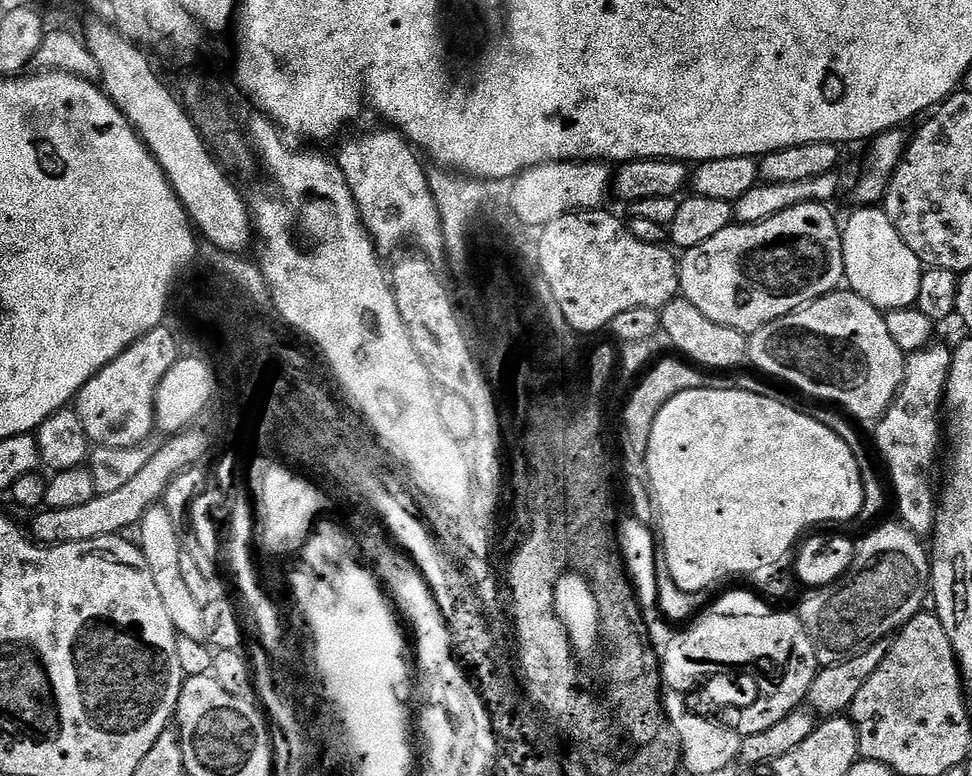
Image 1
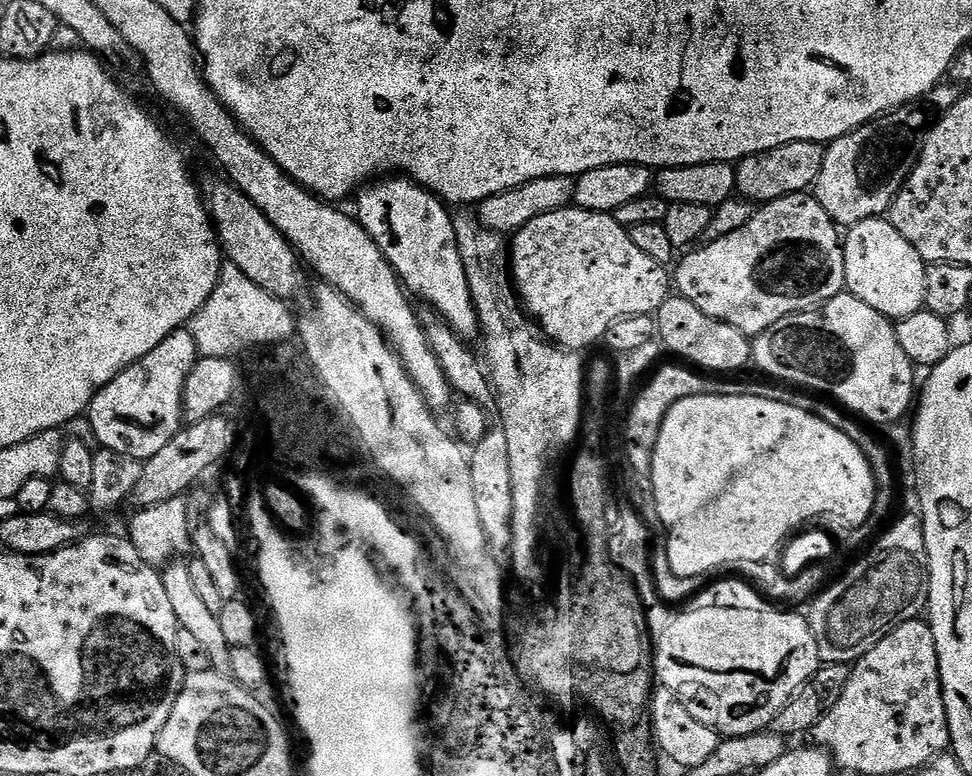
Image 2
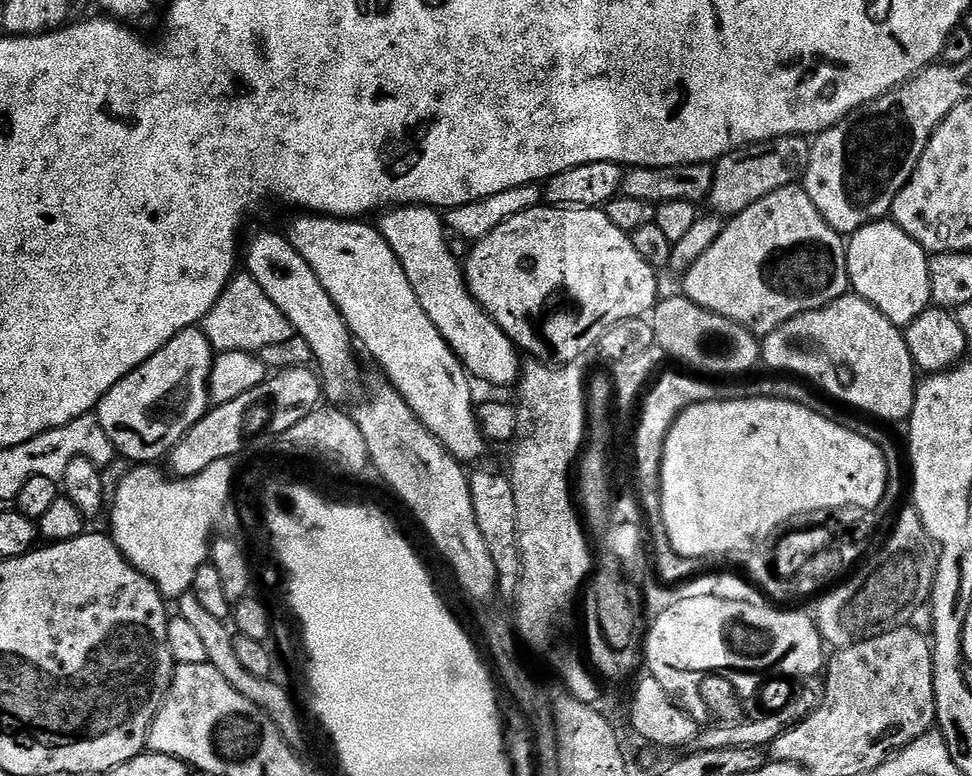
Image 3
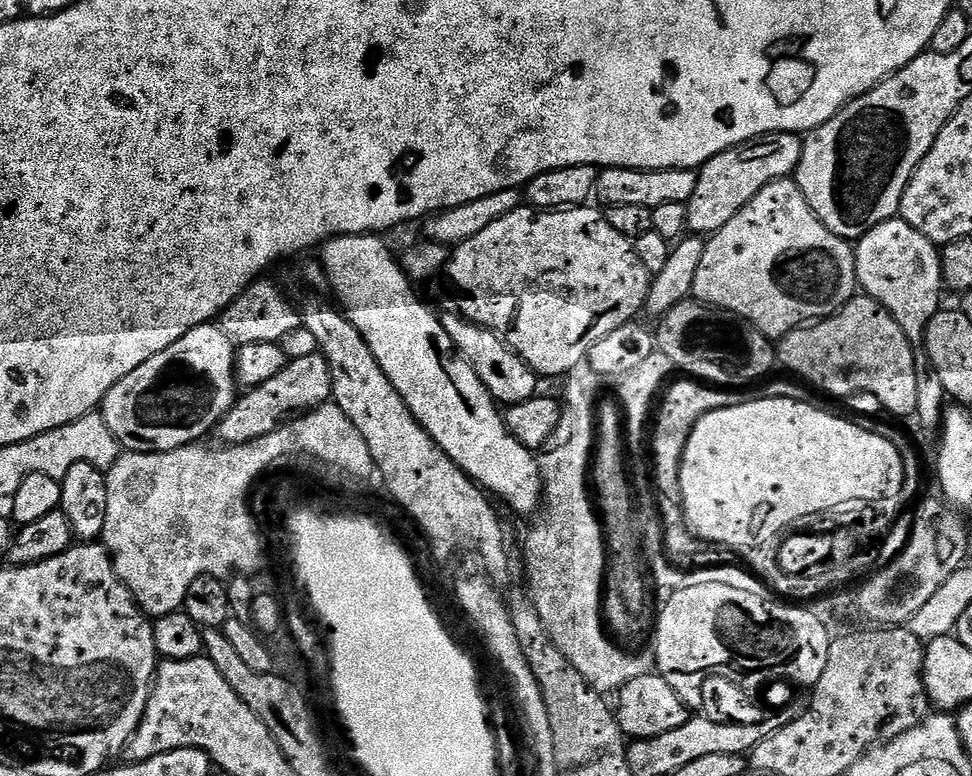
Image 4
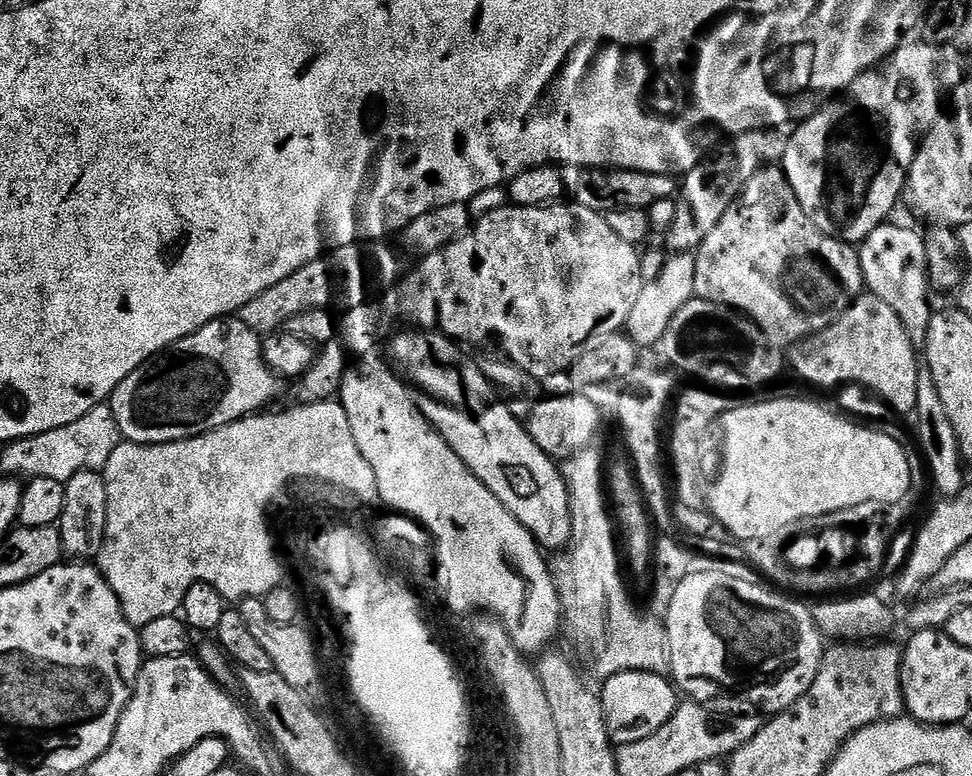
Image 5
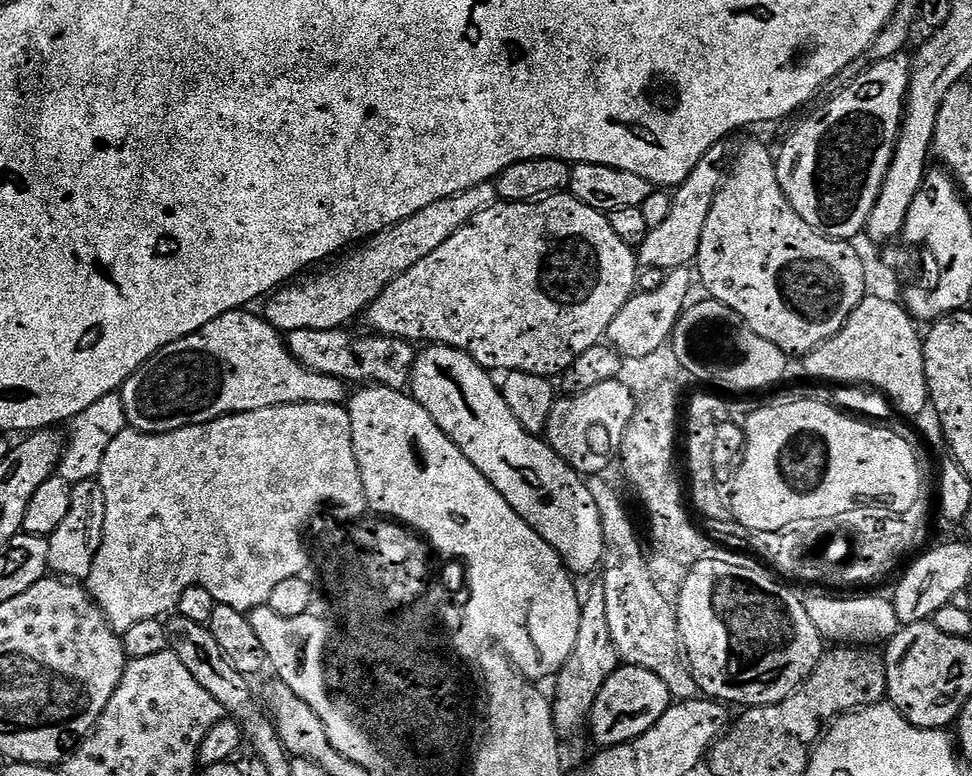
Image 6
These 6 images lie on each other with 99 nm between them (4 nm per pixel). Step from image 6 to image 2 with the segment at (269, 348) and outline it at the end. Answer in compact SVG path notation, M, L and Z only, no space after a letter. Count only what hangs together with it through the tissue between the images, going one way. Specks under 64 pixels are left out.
M187 330L172 332L150 354L118 374L88 405L86 419L95 443L141 462L154 458L182 427L184 387L196 364L198 353Z

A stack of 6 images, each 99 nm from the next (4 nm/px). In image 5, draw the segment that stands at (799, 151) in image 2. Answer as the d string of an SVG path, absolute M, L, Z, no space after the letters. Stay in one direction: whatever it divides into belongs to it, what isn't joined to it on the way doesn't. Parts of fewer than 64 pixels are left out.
M767 128L741 132L739 136L725 139L719 146L713 147L701 163L683 173L682 183L675 197L674 222L666 234L666 240L673 253L695 253L706 238L706 234L710 234L710 230L714 230L714 226L722 222L722 214L730 210L730 206L739 198L746 182L750 182L750 178L758 170L779 165L783 161L788 142L785 133L782 133L783 131Z

